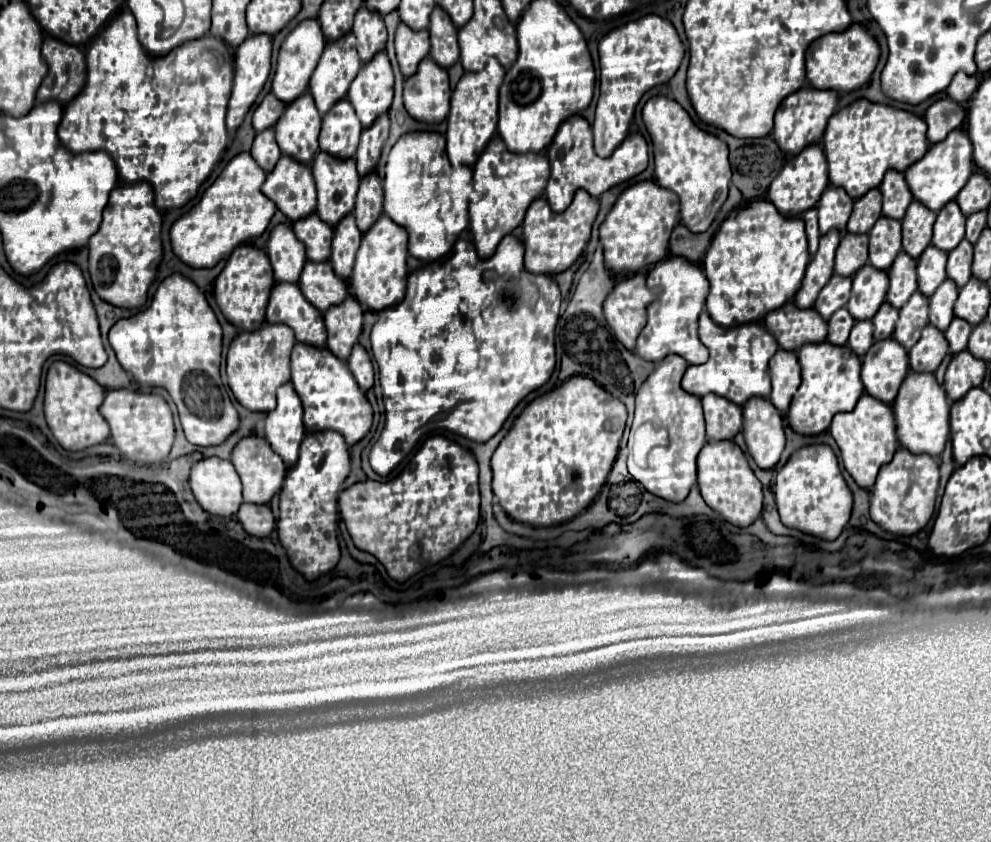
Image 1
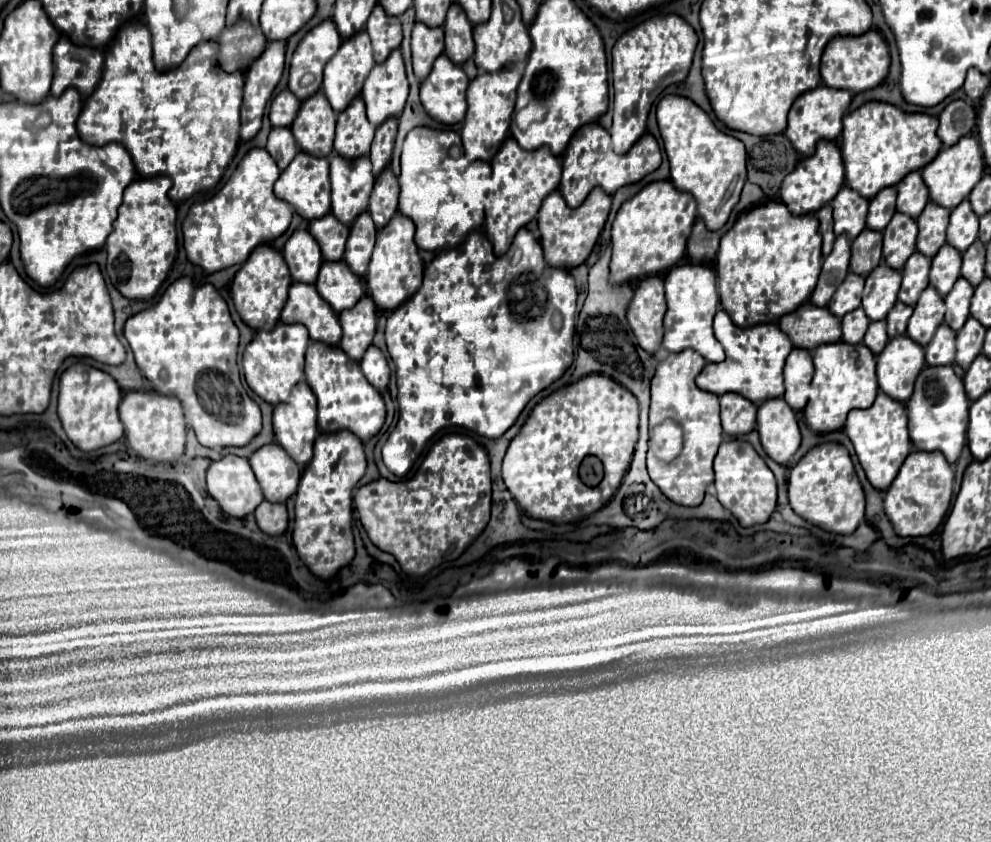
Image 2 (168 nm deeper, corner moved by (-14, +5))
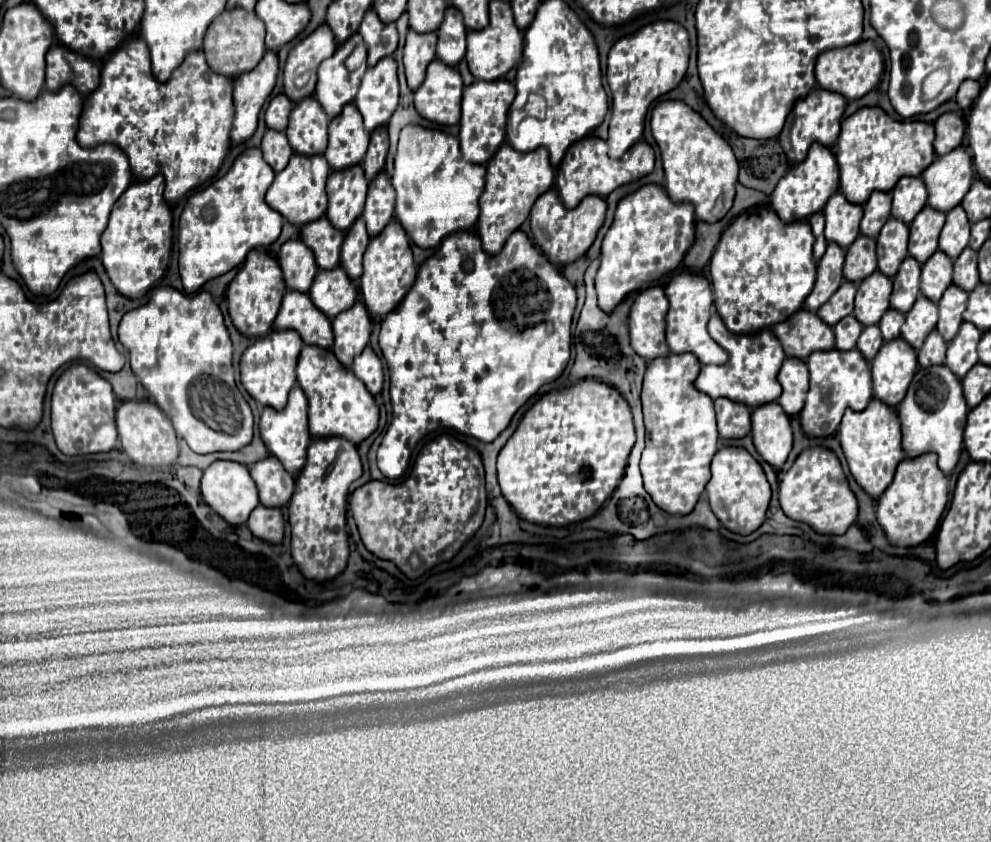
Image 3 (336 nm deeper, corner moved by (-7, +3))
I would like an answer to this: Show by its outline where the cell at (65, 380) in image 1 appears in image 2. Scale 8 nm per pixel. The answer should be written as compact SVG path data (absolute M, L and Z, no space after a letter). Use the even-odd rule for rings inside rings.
M74 363L60 377L60 397L58 397L58 417L68 439L82 451L94 451L116 443L124 435L122 421L118 419L118 403L122 391L118 383L104 371L98 371L84 363Z

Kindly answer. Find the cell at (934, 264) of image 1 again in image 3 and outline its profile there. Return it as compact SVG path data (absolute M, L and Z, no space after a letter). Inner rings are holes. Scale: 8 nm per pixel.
M935 251L921 267L921 293L937 303L951 285L951 273L953 261L943 251Z

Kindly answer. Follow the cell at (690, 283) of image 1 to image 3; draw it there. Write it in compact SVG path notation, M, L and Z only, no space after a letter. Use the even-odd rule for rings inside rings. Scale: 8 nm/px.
M677 273L671 277L671 281L665 287L665 295L669 299L669 311L667 311L667 345L671 353L693 353L703 365L723 365L727 361L725 349L721 349L707 333L707 321L709 311L713 305L713 293L711 285L703 275L697 273Z

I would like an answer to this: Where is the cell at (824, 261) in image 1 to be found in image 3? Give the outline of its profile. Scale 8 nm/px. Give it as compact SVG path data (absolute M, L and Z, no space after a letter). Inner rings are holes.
M829 243L823 259L817 265L817 281L809 297L805 299L805 309L811 313L817 313L817 309L839 289L843 283L843 259L845 259L845 249L839 247L837 243Z

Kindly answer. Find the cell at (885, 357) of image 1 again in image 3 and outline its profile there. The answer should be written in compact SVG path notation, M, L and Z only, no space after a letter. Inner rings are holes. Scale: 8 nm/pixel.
M897 337L883 343L871 363L873 395L889 407L897 407L903 401L915 371L917 351L905 339Z

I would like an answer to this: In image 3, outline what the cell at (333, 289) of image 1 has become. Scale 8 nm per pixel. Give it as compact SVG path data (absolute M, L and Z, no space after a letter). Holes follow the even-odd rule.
M341 267L329 271L321 269L309 289L309 297L329 319L333 319L355 303L357 289Z

